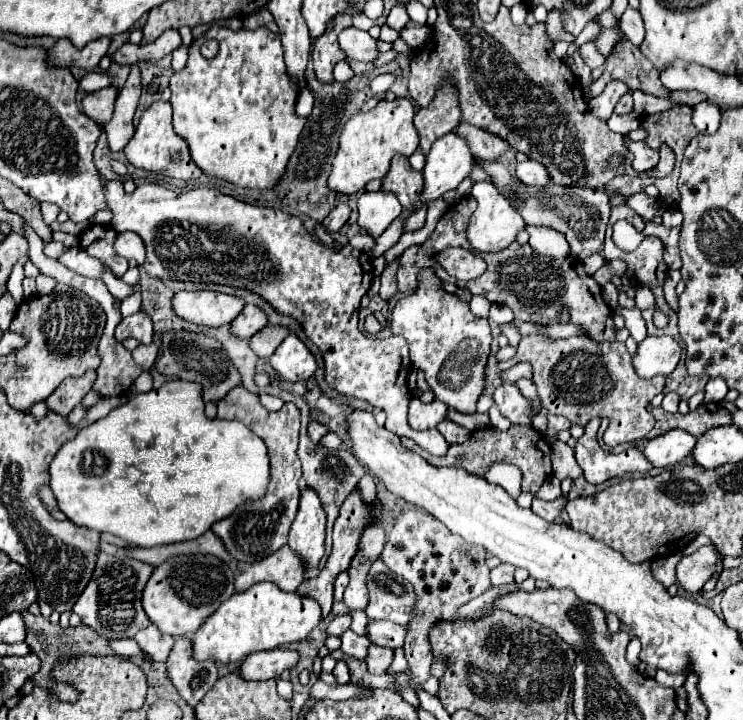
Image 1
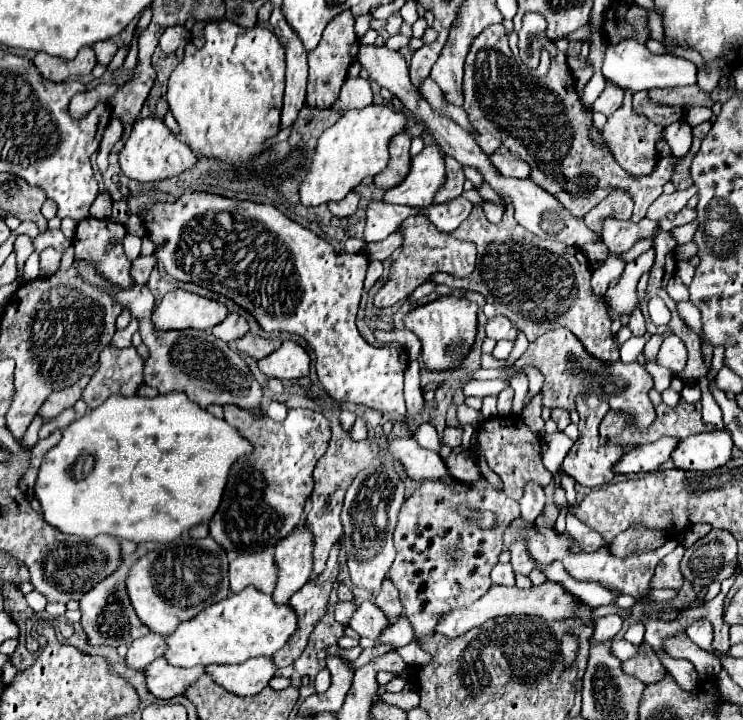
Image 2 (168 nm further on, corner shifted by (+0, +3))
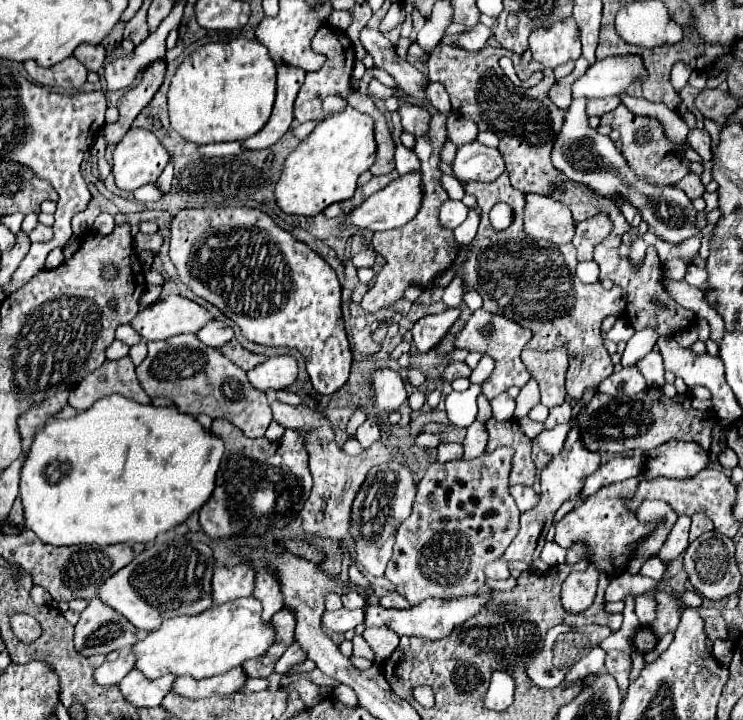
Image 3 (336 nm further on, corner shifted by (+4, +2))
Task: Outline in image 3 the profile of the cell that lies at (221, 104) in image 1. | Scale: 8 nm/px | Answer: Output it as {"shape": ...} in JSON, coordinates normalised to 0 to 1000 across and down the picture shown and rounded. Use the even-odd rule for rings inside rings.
{"shape":[[[332,53],[281,58],[241,89],[227,119],[227,164],[252,197],[314,197],[357,175],[367,139],[370,94],[354,61]]]}

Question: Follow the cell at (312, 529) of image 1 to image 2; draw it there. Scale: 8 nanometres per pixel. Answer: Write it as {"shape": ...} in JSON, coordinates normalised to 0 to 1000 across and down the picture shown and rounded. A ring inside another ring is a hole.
{"shape":[[[416,729],[394,735],[370,760],[376,804],[367,821],[370,838],[386,838],[397,821],[402,821],[421,793],[421,740]]]}

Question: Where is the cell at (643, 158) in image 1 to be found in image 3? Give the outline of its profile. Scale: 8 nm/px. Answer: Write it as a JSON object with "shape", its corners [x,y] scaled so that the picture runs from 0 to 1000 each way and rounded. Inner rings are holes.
{"shape":[[[833,144],[825,156],[814,158],[809,164],[809,172],[820,172],[825,181],[833,183],[836,194],[836,211],[863,244],[873,244],[873,250],[900,250],[903,256],[911,256],[919,244],[925,244],[927,236],[927,222],[922,219],[922,200],[908,200],[895,189],[895,181],[884,164],[871,164],[871,161],[857,161],[849,153],[844,153],[838,144]]]}

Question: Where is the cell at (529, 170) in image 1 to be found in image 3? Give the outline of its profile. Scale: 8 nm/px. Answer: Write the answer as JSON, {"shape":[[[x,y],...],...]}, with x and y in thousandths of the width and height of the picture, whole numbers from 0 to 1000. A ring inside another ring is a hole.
{"shape":[[[639,194],[615,206],[615,217],[607,233],[618,253],[661,253],[680,236],[680,228],[669,206],[650,203]]]}

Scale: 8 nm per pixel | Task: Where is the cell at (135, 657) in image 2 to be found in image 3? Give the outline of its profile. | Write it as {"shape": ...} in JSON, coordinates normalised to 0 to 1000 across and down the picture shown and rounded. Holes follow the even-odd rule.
{"shape":[[[168,908],[168,911],[163,911],[163,914],[157,914],[155,919],[139,919],[139,922],[128,931],[125,942],[128,942],[128,947],[136,950],[136,953],[149,953],[149,950],[160,950],[163,942],[166,942],[171,933],[176,933],[176,931],[179,931],[179,911]]]}

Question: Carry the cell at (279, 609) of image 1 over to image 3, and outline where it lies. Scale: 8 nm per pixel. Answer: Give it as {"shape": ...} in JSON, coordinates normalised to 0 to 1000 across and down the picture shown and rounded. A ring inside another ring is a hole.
{"shape":[[[324,831],[303,836],[300,842],[287,842],[265,856],[219,861],[214,875],[201,878],[195,889],[176,897],[176,908],[182,911],[182,928],[201,944],[211,944],[219,936],[252,936],[271,944],[351,911],[362,894],[367,894],[367,869],[351,867],[351,839],[338,831]]]}

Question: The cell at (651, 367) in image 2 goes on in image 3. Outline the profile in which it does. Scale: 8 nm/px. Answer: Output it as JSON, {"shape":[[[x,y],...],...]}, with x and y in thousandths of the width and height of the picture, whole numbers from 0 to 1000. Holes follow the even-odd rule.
{"shape":[[[879,486],[871,494],[865,494],[863,500],[857,500],[855,508],[863,514],[863,519],[868,522],[873,536],[890,539],[895,533],[895,525],[892,525],[892,517],[895,517],[892,514],[892,500],[890,500],[890,492],[884,486]]]}

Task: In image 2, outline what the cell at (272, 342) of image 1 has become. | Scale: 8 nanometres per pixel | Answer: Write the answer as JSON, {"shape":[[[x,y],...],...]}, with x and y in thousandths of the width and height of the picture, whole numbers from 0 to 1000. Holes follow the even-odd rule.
{"shape":[[[330,465],[324,471],[316,474],[316,482],[322,488],[330,488],[332,493],[343,496],[343,499],[354,499],[357,493],[367,490],[370,485],[378,482],[378,474],[376,471],[357,471],[357,468],[349,468],[349,465]]]}

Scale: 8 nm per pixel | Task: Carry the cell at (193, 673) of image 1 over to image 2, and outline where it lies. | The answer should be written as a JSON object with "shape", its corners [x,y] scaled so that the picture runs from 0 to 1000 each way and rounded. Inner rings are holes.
{"shape":[[[222,913],[209,915],[198,929],[198,954],[209,968],[225,971],[246,965],[257,949],[262,949],[268,940],[276,938],[276,926],[236,926]]]}

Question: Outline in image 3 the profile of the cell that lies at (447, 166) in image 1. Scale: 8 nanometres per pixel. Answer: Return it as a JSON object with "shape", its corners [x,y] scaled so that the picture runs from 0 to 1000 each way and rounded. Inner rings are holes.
{"shape":[[[550,239],[545,244],[537,244],[534,250],[524,253],[518,261],[513,261],[510,267],[499,269],[486,286],[475,289],[475,294],[470,294],[464,300],[462,314],[464,317],[480,317],[489,322],[510,322],[510,319],[526,319],[526,317],[537,317],[542,311],[548,311],[567,289],[567,242],[564,239]]]}

